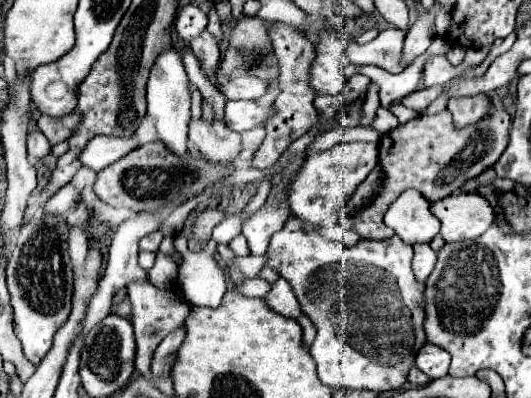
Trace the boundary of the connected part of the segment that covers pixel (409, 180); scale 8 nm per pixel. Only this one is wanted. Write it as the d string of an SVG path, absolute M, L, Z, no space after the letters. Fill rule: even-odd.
M490 97L492 101L492 115L488 119L480 119L472 127L456 129L452 123L452 113L442 109L436 115L418 115L412 121L406 121L392 131L380 137L380 169L382 169L382 183L380 191L360 213L344 215L342 225L346 229L354 229L364 239L388 239L394 235L392 229L384 227L382 217L388 205L406 189L420 191L430 203L444 199L452 193L458 193L460 187L468 181L478 177L482 171L490 169L504 149L508 147L508 129L510 129L510 113L502 105L500 99Z

